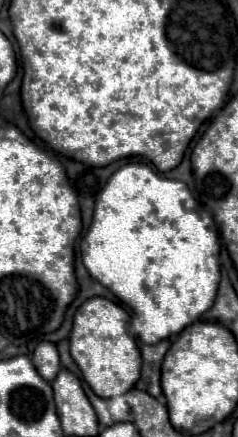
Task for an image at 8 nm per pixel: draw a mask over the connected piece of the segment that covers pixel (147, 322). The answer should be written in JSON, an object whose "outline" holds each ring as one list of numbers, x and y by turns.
{"outline":[[125,164,105,184,95,200,93,224,81,240,81,256,89,274,131,308,131,324,139,326,139,340,157,344,179,334,213,306,221,272,219,230,213,216,191,196,187,184,153,172,147,164]]}

